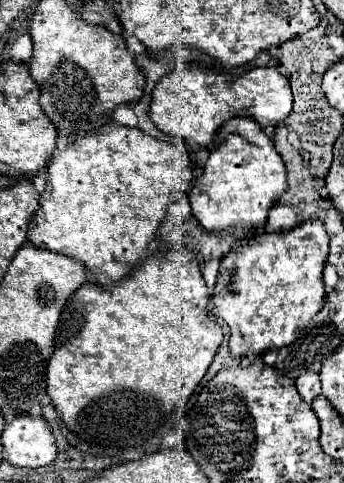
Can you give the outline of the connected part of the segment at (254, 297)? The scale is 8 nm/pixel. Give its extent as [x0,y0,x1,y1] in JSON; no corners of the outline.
[212,220,328,358]

